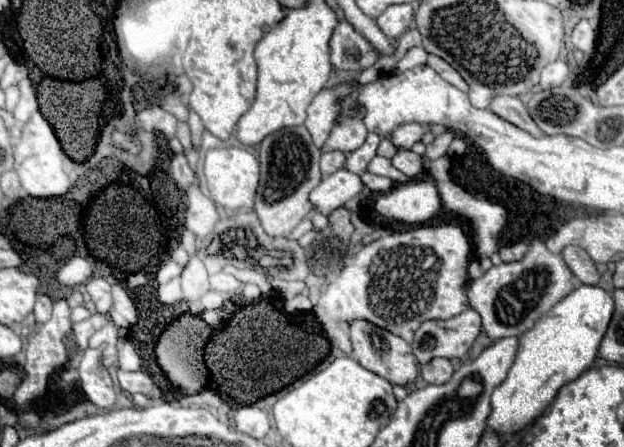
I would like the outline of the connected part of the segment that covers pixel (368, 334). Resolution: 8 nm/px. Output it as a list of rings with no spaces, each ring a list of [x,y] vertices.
[[[351,321],[349,331],[351,331],[351,343],[353,343],[353,359],[359,361],[365,369],[381,375],[383,379],[391,381],[393,385],[407,385],[415,381],[419,367],[413,357],[411,345],[407,341],[403,341],[401,337],[385,329],[379,329],[377,325],[371,325],[369,321]]]

